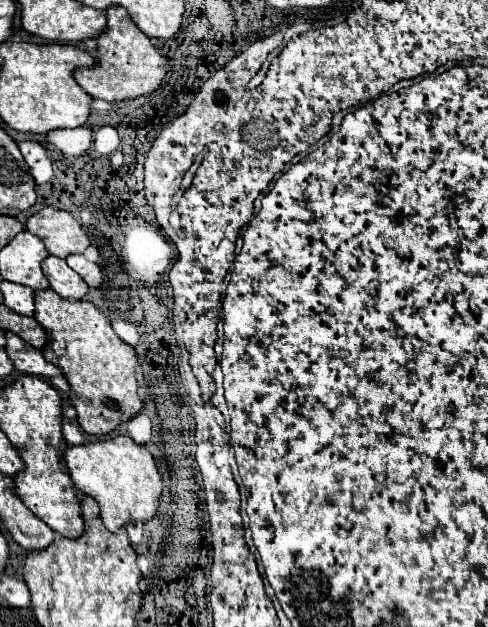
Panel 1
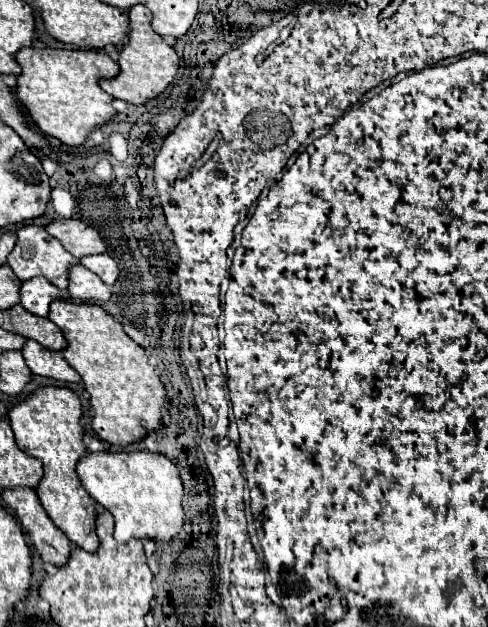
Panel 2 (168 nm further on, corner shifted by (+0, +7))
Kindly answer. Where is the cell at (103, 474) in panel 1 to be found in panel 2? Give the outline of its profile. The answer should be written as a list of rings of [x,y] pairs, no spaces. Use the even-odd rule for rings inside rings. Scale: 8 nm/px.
[[[150,450],[86,452],[76,470],[86,492],[112,512],[118,542],[128,542],[130,538],[172,540],[182,530],[182,480],[178,468],[164,454]]]

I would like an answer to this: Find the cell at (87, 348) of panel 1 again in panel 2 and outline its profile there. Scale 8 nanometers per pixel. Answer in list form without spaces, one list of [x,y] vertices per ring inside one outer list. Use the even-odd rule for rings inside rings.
[[[54,300],[50,304],[48,320],[52,320],[56,326],[62,328],[62,334],[68,342],[68,346],[62,350],[62,356],[80,374],[84,388],[90,394],[90,408],[94,412],[92,430],[102,440],[116,446],[126,446],[130,442],[144,438],[146,432],[156,430],[162,424],[162,406],[166,404],[164,384],[156,376],[154,366],[148,364],[144,350],[132,338],[126,336],[120,322],[116,322],[102,306],[84,304],[84,302],[78,304],[72,300]]]

